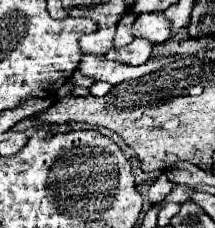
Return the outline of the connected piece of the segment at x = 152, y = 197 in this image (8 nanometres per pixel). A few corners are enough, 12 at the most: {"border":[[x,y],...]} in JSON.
{"border":[[165,175],[151,185],[147,197],[159,205],[171,191]]}

